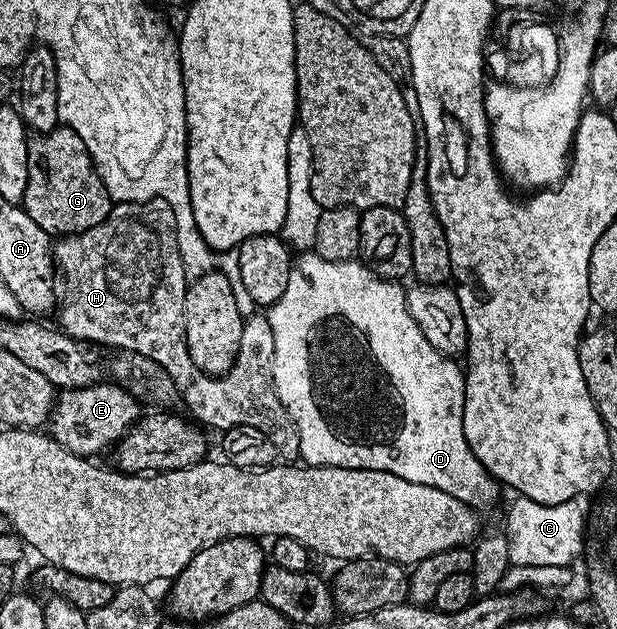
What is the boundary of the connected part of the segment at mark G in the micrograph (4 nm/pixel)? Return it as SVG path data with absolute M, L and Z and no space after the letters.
M56 126L51 132L35 134L27 142L28 185L24 185L21 207L46 231L50 237L79 235L92 225L100 225L110 216L112 200L98 168L80 141L80 137L70 127Z

